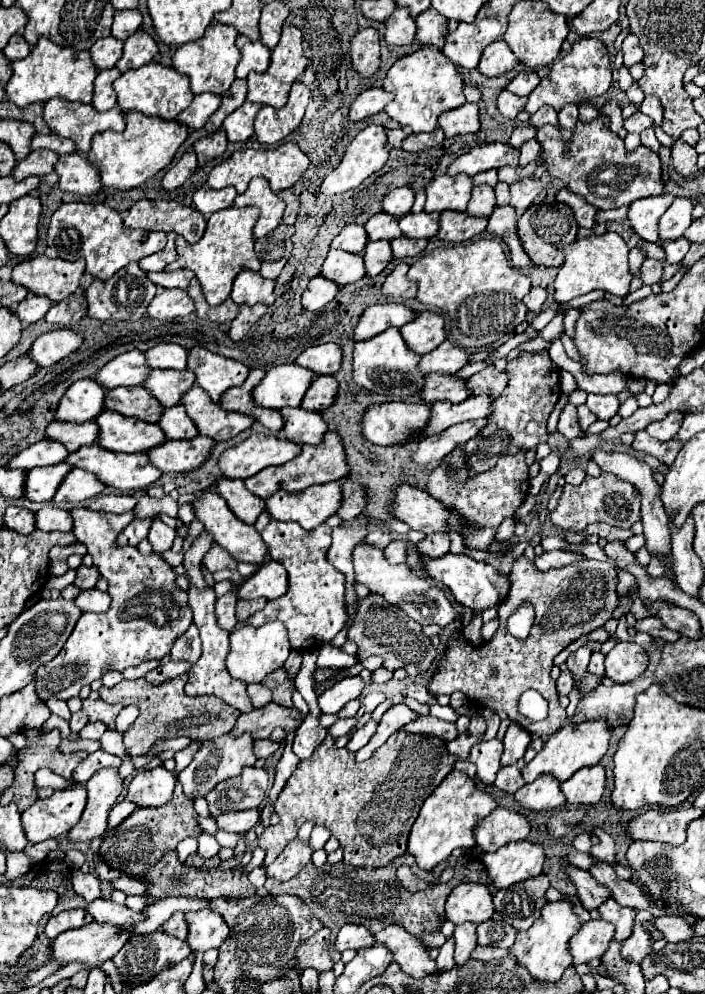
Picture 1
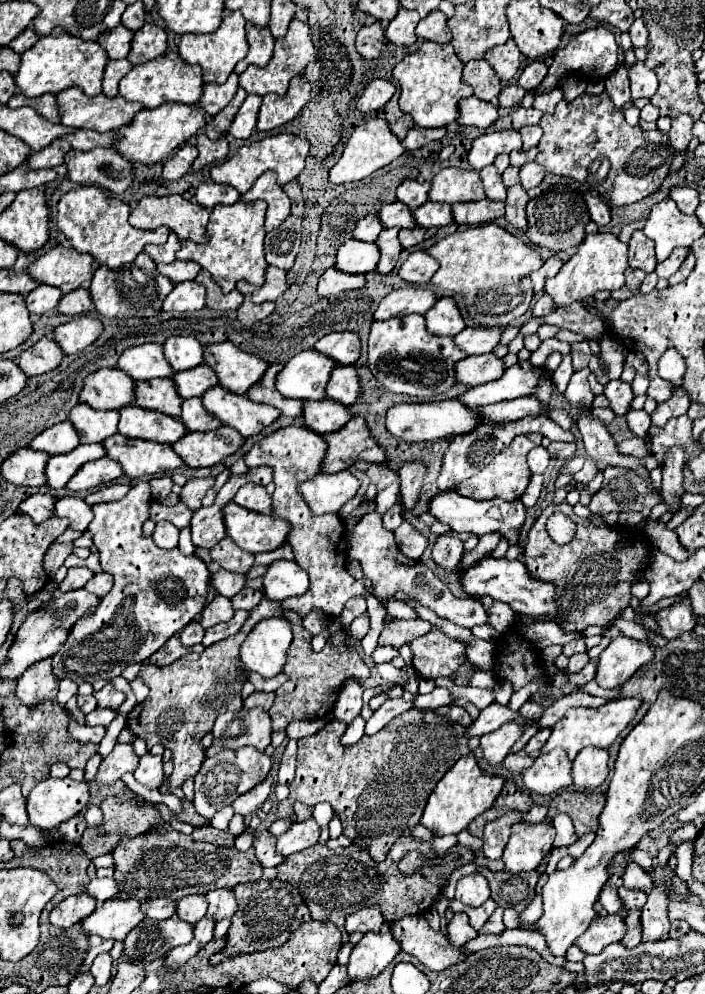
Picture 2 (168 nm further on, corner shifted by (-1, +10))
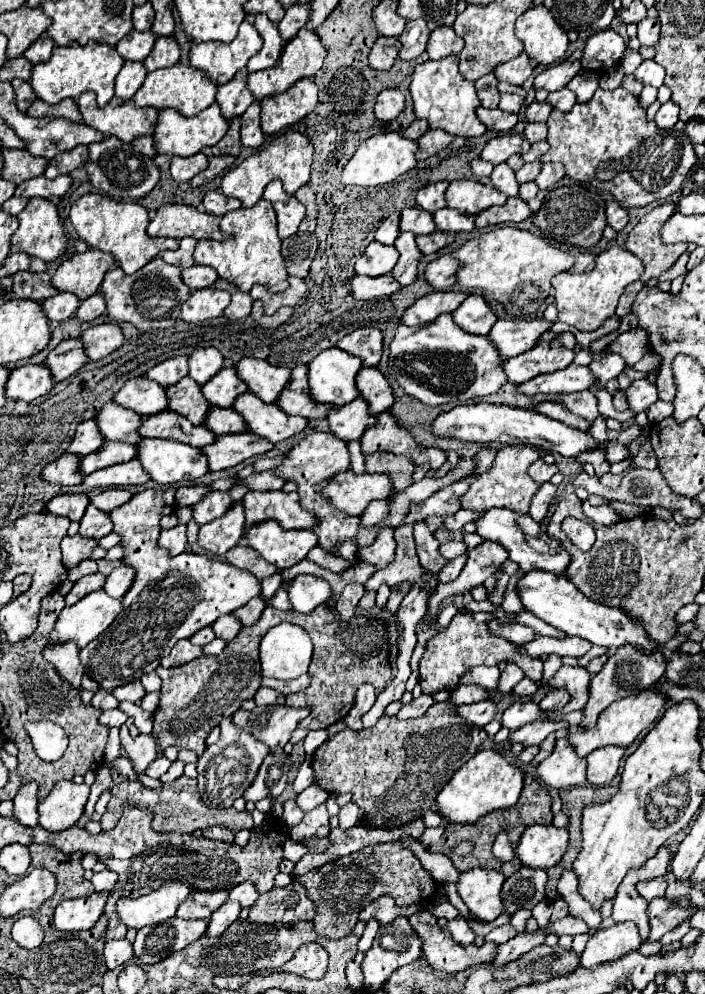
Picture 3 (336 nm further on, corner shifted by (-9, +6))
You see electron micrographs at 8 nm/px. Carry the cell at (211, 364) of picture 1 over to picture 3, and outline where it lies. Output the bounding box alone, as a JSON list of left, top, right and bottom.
[236,359,292,403]

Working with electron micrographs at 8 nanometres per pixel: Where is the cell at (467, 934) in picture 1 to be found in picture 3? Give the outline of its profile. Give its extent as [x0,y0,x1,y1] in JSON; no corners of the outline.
[446,915,476,945]

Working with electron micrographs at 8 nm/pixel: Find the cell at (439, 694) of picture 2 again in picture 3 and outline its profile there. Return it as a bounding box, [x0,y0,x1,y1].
[452,685,490,705]

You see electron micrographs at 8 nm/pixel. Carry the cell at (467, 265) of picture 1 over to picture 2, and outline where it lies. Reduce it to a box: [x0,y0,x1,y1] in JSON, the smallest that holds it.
[426,223,544,329]

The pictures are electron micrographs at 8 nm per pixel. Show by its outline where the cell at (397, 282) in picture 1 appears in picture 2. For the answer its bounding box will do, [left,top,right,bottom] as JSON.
[398,251,438,285]

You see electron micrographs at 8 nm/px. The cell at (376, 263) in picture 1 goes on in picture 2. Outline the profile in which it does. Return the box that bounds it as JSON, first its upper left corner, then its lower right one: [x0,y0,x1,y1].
[376,227,402,273]

